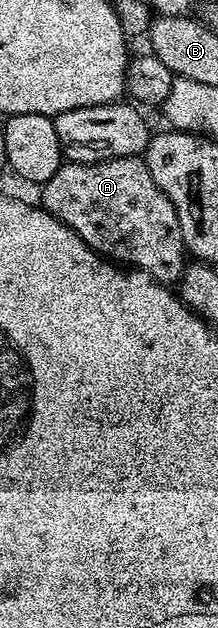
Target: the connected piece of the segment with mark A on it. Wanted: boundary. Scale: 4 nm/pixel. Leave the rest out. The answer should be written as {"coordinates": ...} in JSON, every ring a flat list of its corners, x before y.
{"coordinates":[[143,157,135,158,111,158,105,162,69,162,65,161,58,168,58,172,54,172,54,176,50,176,50,180,46,180,39,187,40,199,39,205,48,213,53,214,61,222,65,222,76,235,85,242,91,250,95,250,97,254,117,263,123,264,128,268,135,268,137,271,148,274,156,282,165,284,176,284,180,281,180,275,183,274,186,265,186,251,184,241,182,240,182,228,178,224,178,212,174,212,174,204,168,199,168,194,162,192,162,188,158,188,158,184,154,184,154,176,150,176,148,165,144,162]]}

